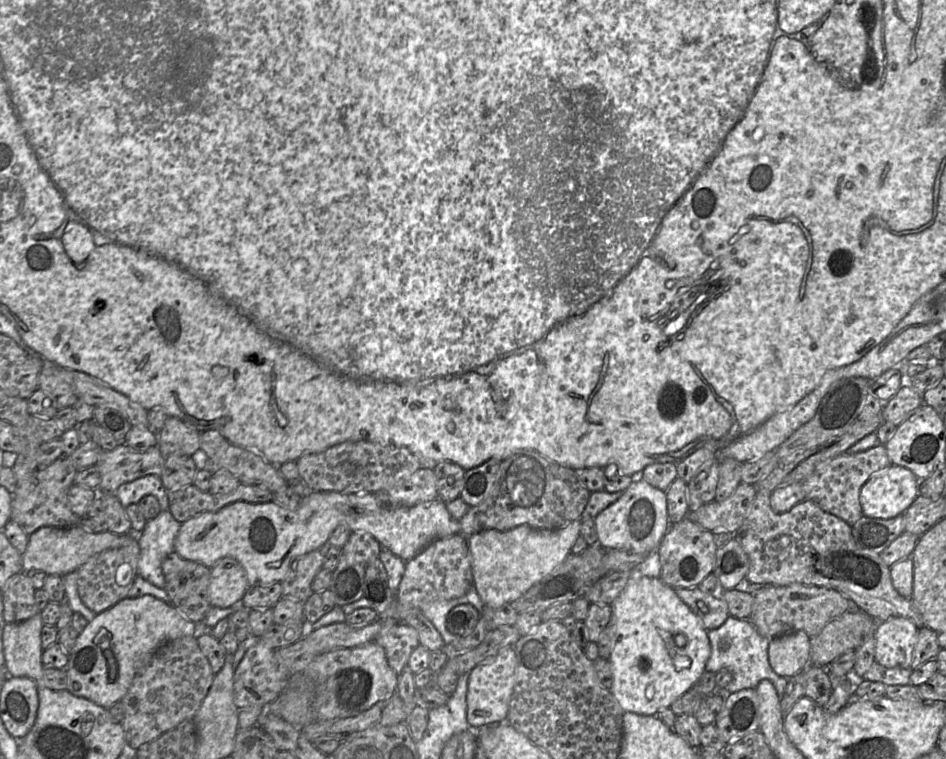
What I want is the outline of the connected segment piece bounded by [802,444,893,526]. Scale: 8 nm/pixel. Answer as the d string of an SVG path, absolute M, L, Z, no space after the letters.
M882 444L854 454L844 452L821 463L809 477L802 481L806 499L851 526L863 516L859 500L862 486L873 473L890 465L893 464L889 460L885 445Z

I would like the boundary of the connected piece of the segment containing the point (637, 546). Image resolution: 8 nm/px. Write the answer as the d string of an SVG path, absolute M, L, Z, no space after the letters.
M644 479L632 483L621 497L595 517L598 544L604 549L620 549L650 556L670 529L666 491L660 490Z

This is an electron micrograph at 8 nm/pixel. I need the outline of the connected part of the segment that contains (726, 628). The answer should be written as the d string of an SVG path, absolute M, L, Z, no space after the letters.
M729 615L727 620L718 628L707 630L711 644L711 655L705 670L717 673L721 669L728 669L732 680L726 687L726 693L734 693L742 689L756 688L762 680L769 680L776 688L779 698L783 697L790 678L776 674L768 660L768 639L756 630L749 619L740 619Z

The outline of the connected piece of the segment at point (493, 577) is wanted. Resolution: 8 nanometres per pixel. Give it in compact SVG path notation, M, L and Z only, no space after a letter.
M581 519L575 520L561 529L534 529L527 525L502 532L487 529L468 537L473 586L485 607L497 609L511 604L549 575L571 553L581 523Z

